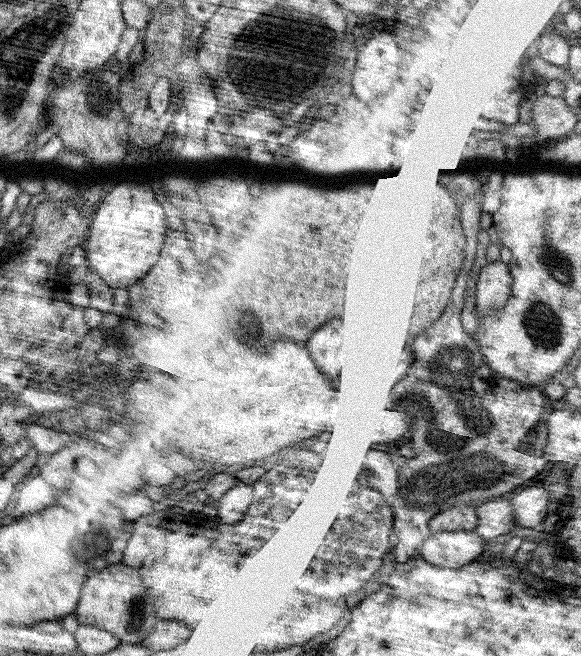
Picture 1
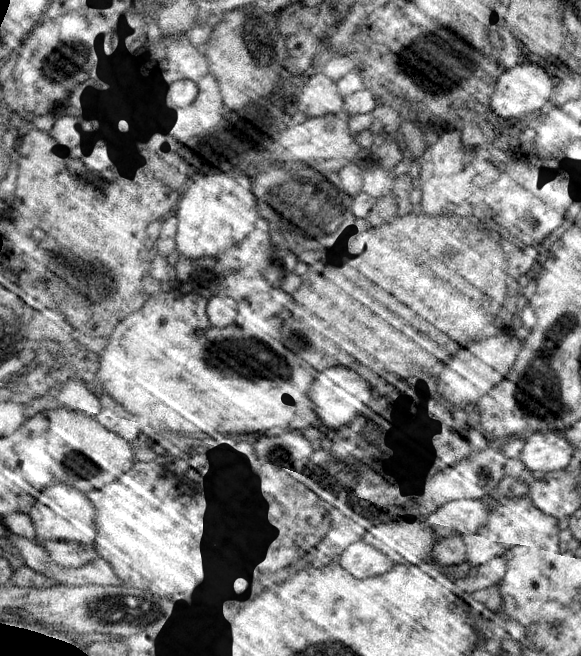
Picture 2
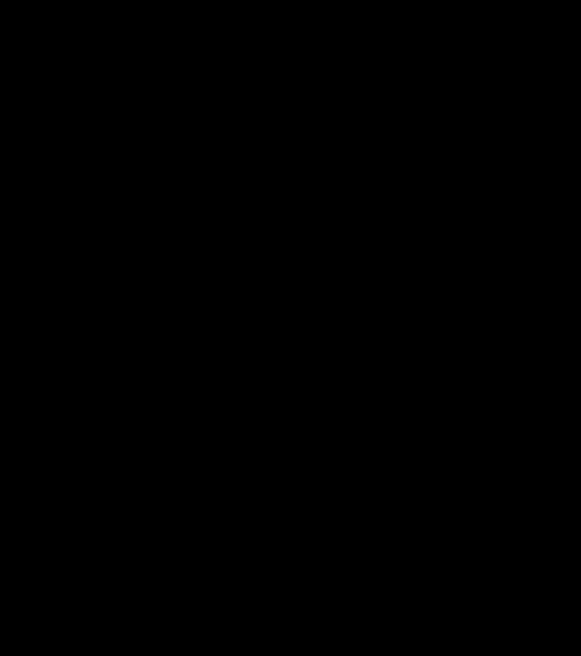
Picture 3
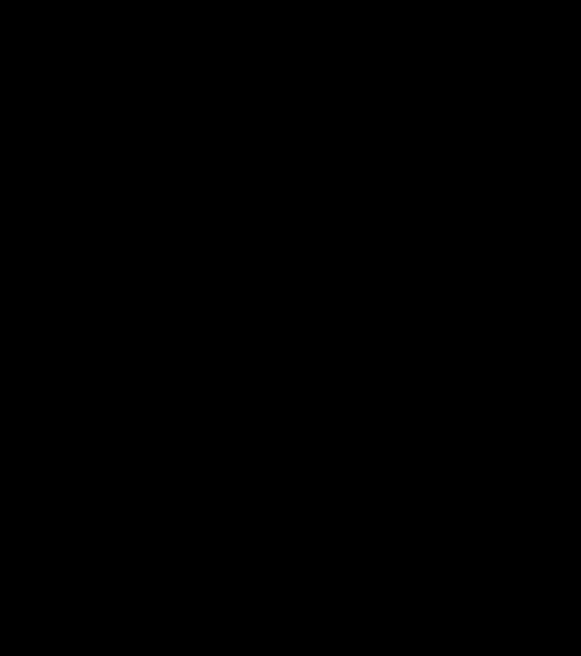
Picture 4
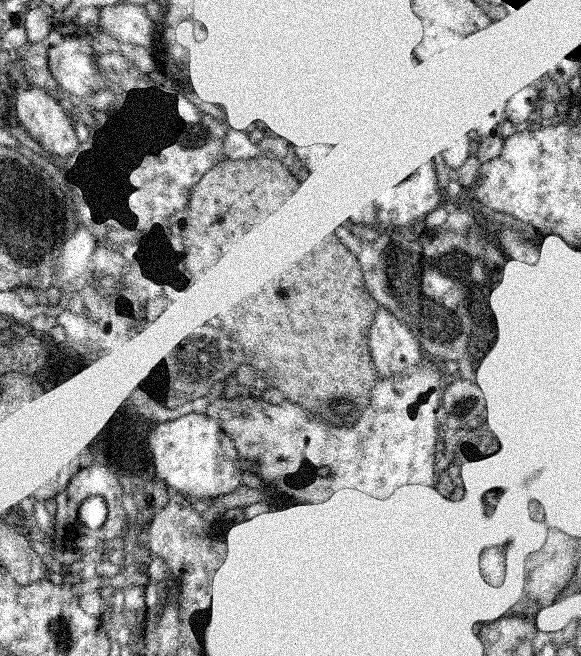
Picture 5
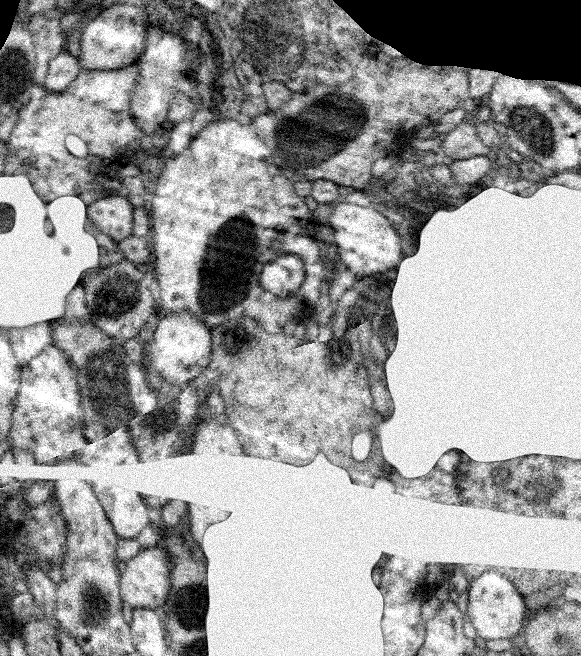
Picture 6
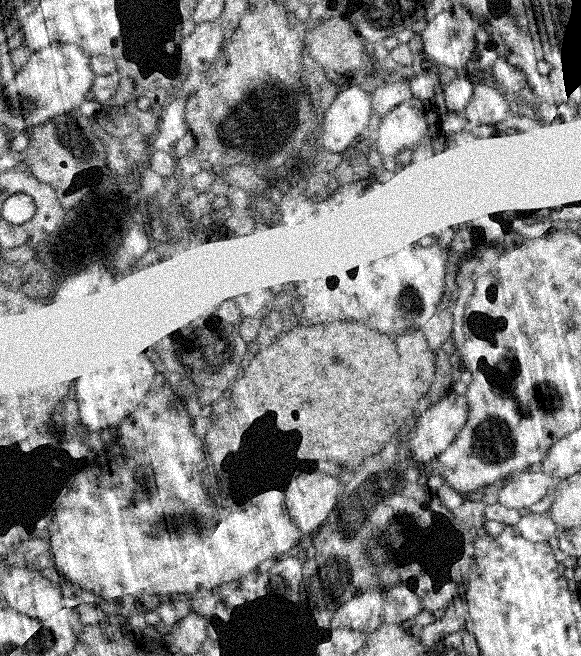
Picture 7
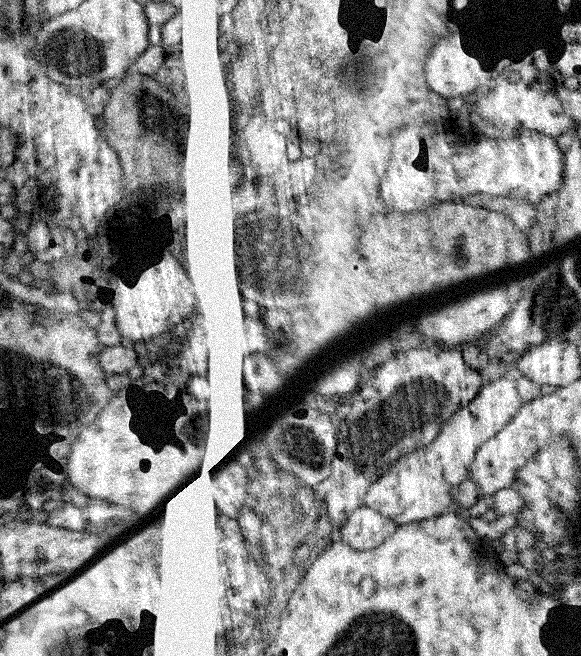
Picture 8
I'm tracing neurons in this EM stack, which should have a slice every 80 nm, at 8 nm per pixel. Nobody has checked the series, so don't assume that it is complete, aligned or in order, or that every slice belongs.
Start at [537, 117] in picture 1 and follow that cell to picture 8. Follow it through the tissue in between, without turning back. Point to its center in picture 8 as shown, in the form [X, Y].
[580, 108]

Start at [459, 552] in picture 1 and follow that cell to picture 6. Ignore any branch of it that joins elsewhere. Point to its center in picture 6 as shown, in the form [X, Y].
[29, 333]

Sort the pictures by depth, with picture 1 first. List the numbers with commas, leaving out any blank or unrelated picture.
1, 5, 7, 2, 8, 6

